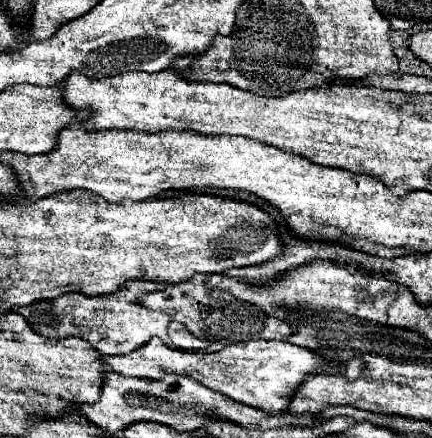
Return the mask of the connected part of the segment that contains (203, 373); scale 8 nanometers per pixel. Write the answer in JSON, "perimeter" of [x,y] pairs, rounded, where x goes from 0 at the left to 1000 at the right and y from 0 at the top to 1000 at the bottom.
{"perimeter":[[[350,772],[340,785],[308,799],[303,808],[280,808],[280,813],[243,808],[234,813],[234,826],[248,845],[262,845],[271,854],[326,858],[326,863],[350,863],[350,868],[373,868],[382,849],[424,854],[558,922],[609,936],[623,950],[650,950],[655,941],[664,941],[692,881],[720,854],[729,854],[729,845],[762,836],[743,808],[683,790],[674,781],[655,781],[655,776],[544,781],[535,790],[521,790],[507,804],[475,808],[475,804],[405,799],[405,795],[382,790],[368,772]]]}

